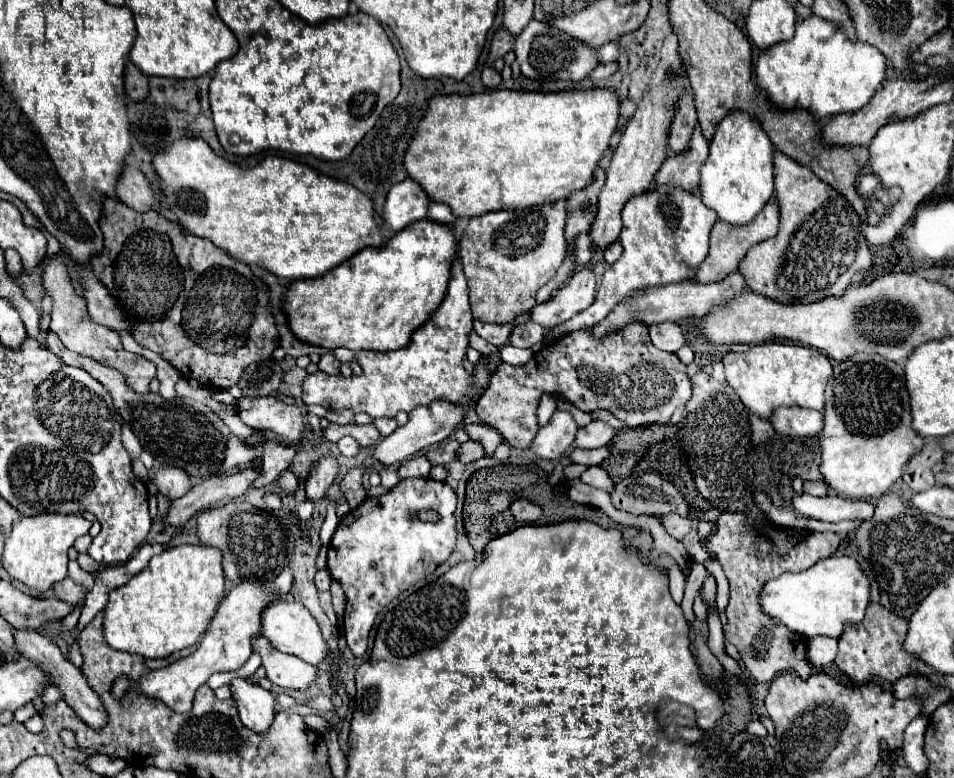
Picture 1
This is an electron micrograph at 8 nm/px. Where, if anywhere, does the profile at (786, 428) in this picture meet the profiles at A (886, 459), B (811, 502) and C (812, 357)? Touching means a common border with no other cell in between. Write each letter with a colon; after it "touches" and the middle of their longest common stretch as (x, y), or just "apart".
A: touches (824, 423)
B: apart
C: touches (794, 406)

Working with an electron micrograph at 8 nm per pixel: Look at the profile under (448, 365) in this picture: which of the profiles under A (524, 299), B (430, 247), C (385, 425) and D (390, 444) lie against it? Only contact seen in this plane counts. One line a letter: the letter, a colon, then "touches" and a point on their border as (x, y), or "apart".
A: touches (467, 287)
B: touches (420, 325)
C: touches (384, 416)
D: touches (431, 403)

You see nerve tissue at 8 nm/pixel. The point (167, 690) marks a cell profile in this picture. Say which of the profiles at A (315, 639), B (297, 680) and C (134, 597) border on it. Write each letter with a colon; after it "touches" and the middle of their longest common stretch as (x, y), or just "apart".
A: touches (263, 610)
B: touches (251, 642)
C: touches (212, 617)

